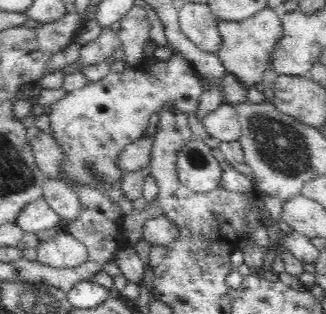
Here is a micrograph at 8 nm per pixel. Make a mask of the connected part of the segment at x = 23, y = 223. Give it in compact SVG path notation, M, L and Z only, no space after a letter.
M44 197L30 202L18 214L16 223L25 232L37 234L41 230L48 228L61 228L62 221L60 216L51 208Z

